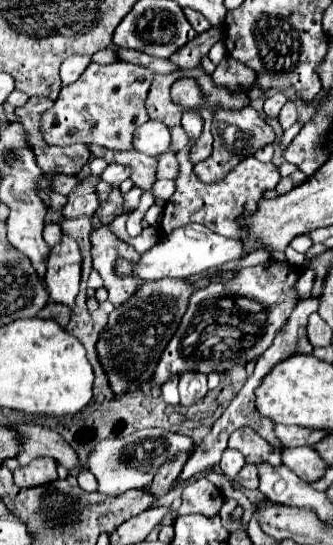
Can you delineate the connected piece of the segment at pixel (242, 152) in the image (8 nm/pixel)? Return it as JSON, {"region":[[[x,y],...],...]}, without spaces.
{"region":[[[245,107],[241,111],[219,109],[215,113],[211,133],[213,133],[213,139],[215,139],[213,153],[211,153],[211,157],[207,157],[207,161],[199,161],[199,165],[195,165],[197,177],[205,183],[221,181],[227,175],[227,171],[231,171],[239,161],[243,161],[245,157],[253,155],[257,149],[275,141],[273,129],[259,117],[259,113],[253,107]]]}

